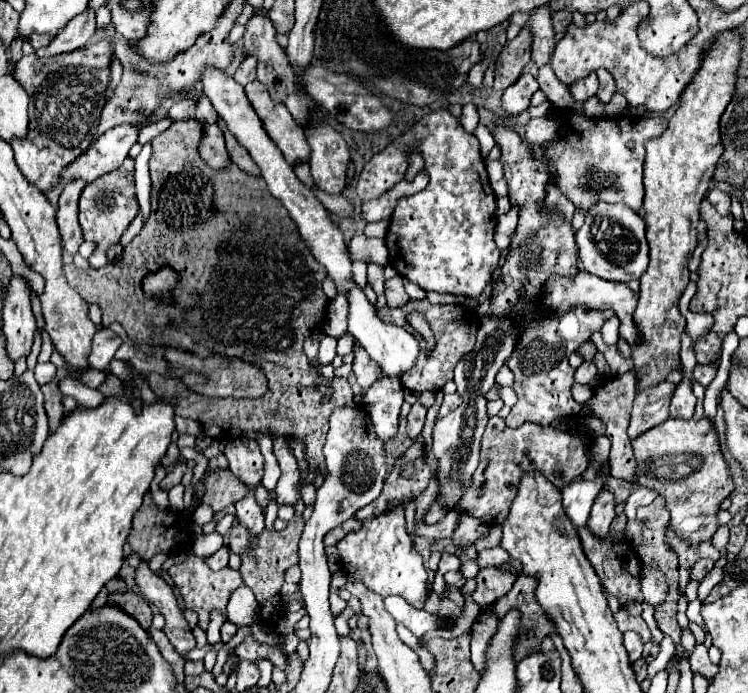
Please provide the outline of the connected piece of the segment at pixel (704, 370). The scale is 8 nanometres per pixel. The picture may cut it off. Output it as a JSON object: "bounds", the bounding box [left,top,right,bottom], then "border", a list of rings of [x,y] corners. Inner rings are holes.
{"bounds":[693,366,717,388],"border":[[[695,366],[693,378],[695,378],[703,388],[707,388],[707,386],[713,382],[715,372],[717,372],[717,366]]]}

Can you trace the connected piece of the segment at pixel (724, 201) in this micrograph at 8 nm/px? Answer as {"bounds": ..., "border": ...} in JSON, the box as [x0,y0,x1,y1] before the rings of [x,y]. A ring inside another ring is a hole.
{"bounds":[707,188,731,214],"border":[[[711,188],[711,190],[707,192],[707,200],[715,206],[715,210],[717,210],[719,214],[731,214],[731,212],[729,212],[729,210],[731,210],[731,198],[729,198],[729,194],[725,194],[725,192],[717,190],[717,188]]]}

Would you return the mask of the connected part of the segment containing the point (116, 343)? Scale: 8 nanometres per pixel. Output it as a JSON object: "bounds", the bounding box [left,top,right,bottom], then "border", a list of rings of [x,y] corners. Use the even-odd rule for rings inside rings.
{"bounds":[89,328,121,370],"border":[[[99,328],[93,338],[93,352],[89,356],[91,368],[107,370],[119,346],[121,346],[121,338],[115,332],[111,332],[109,328]]]}

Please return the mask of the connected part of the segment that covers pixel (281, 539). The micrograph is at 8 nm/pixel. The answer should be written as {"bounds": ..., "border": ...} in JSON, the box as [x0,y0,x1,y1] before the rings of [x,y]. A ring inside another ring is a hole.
{"bounds":[227,514,305,630],"border":[[[295,514],[285,530],[281,532],[273,532],[273,530],[263,530],[261,536],[257,536],[255,540],[251,538],[249,530],[241,524],[235,524],[231,528],[229,534],[229,542],[227,548],[233,554],[241,556],[241,578],[243,582],[253,590],[257,602],[259,602],[259,620],[263,622],[263,626],[267,626],[269,630],[275,630],[277,622],[283,616],[283,600],[281,600],[281,586],[283,586],[283,574],[289,566],[297,564],[297,538],[301,538],[301,526],[305,524],[301,514]]]}

